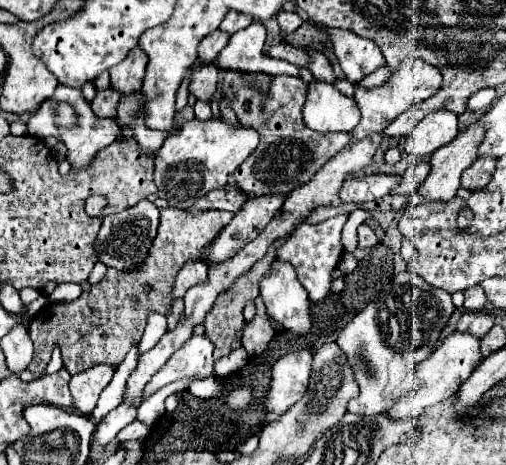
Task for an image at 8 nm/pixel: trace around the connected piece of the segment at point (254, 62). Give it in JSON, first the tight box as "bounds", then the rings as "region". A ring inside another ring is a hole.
{"bounds":[214,22,300,76],"region":[[[252,22],[242,32],[232,34],[227,46],[220,52],[218,60],[214,62],[222,70],[242,68],[248,72],[266,72],[272,76],[278,74],[292,74],[300,76],[300,68],[290,62],[266,58],[262,54],[266,40],[266,28],[262,22]]]}

